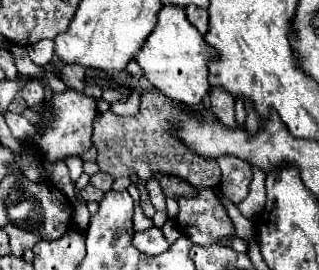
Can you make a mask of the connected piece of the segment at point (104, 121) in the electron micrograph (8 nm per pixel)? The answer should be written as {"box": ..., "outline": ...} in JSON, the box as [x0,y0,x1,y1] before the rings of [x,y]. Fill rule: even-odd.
{"box":[93,91,221,217],"outline":[[[143,91],[141,95],[141,109],[133,117],[119,117],[113,115],[111,111],[101,113],[93,121],[93,145],[97,147],[97,165],[101,171],[111,173],[113,177],[129,177],[129,171],[135,171],[139,175],[137,189],[141,191],[141,209],[145,217],[153,217],[155,209],[149,201],[145,181],[153,177],[153,173],[167,173],[167,175],[177,175],[191,183],[193,187],[217,187],[221,183],[221,169],[215,159],[203,159],[197,157],[197,153],[191,153],[185,145],[181,145],[169,131],[167,125],[171,117],[177,117],[177,113],[187,111],[195,113],[193,109],[185,105],[177,105],[171,99],[163,97],[157,91]]]}

